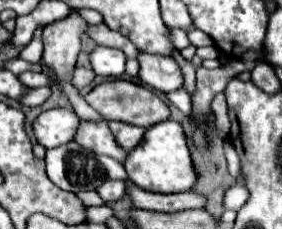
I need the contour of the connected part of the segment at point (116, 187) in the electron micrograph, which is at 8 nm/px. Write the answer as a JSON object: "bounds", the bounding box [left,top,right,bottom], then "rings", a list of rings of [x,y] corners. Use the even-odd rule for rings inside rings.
{"bounds":[98,179,126,201],"rings":[[[106,179],[106,183],[102,183],[102,187],[98,187],[98,195],[104,201],[118,201],[124,195],[126,187],[122,181],[114,181],[114,179]]]}

